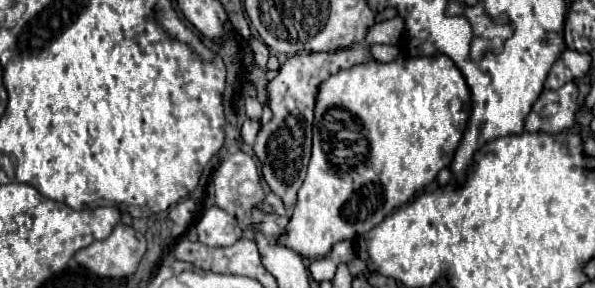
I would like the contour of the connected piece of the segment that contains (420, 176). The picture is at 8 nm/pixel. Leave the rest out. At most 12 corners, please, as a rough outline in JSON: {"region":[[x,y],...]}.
{"region":[[445,54],[317,86],[287,234],[309,258],[451,164],[471,114]]}

